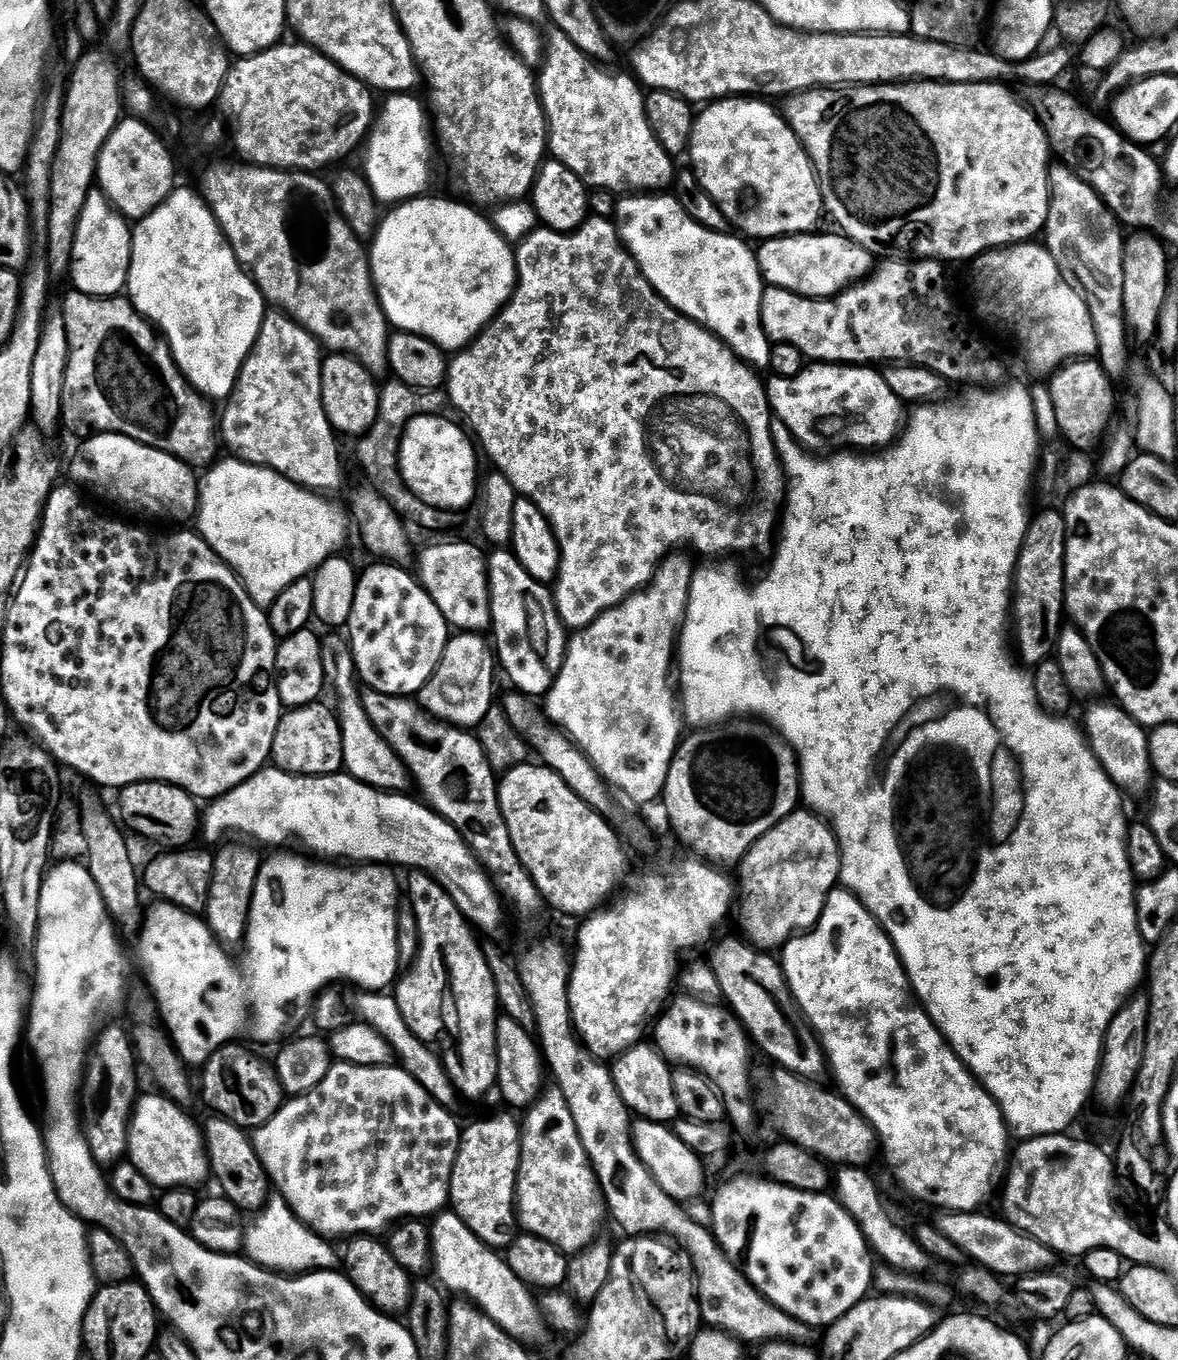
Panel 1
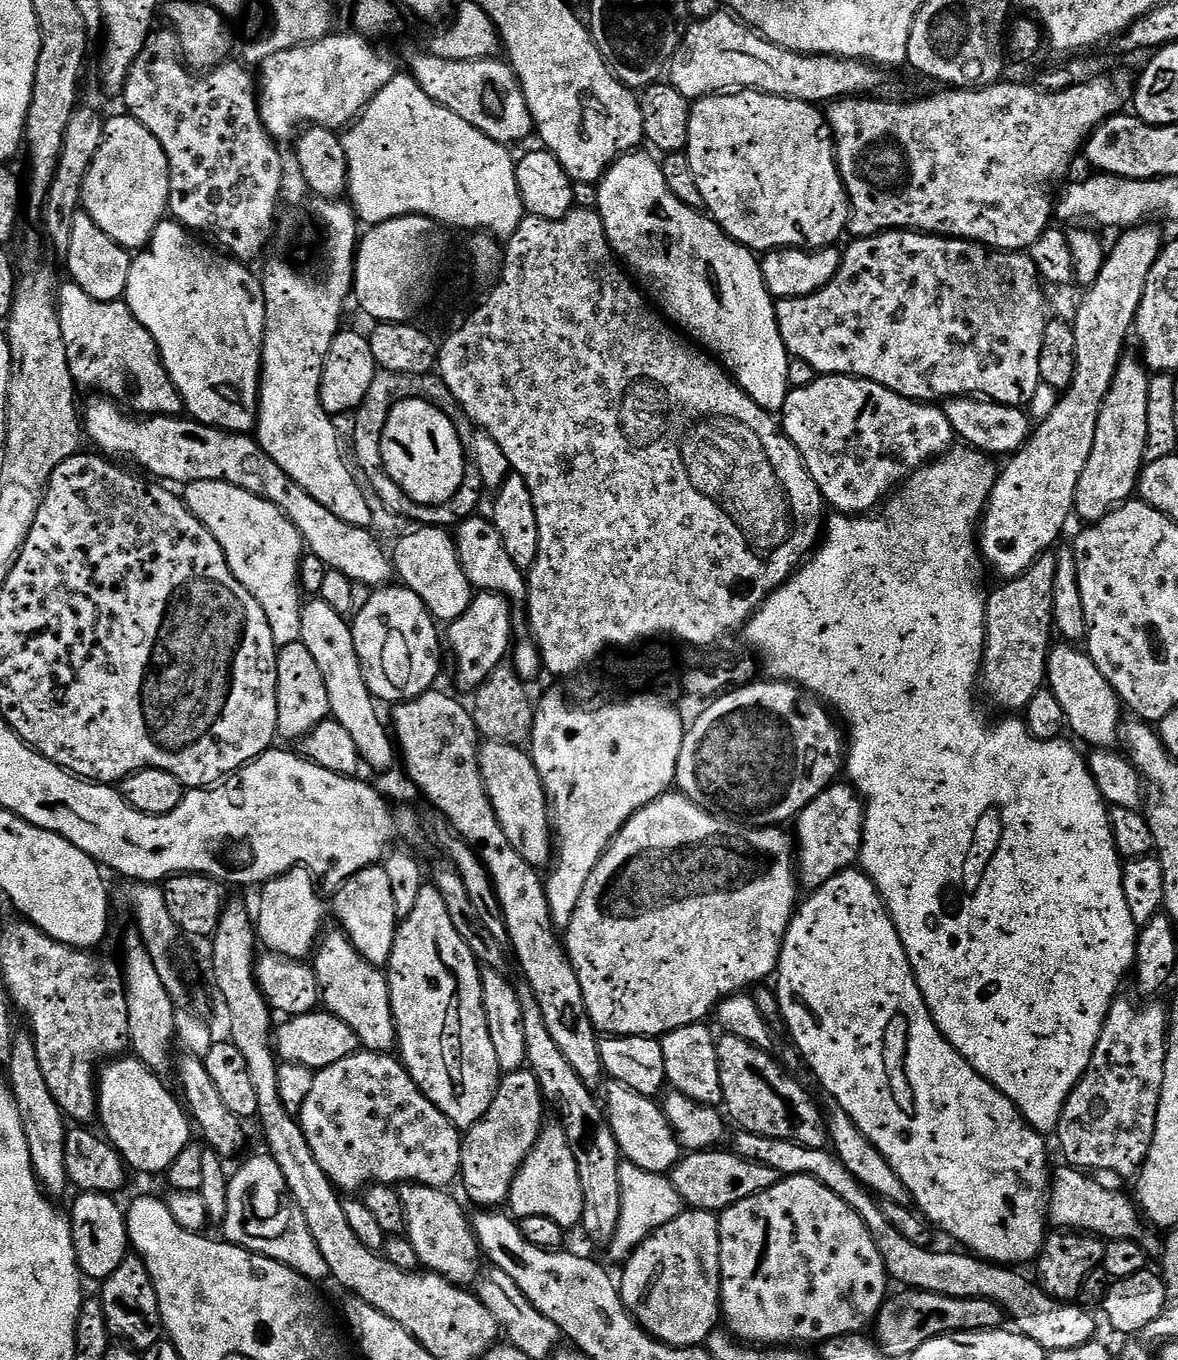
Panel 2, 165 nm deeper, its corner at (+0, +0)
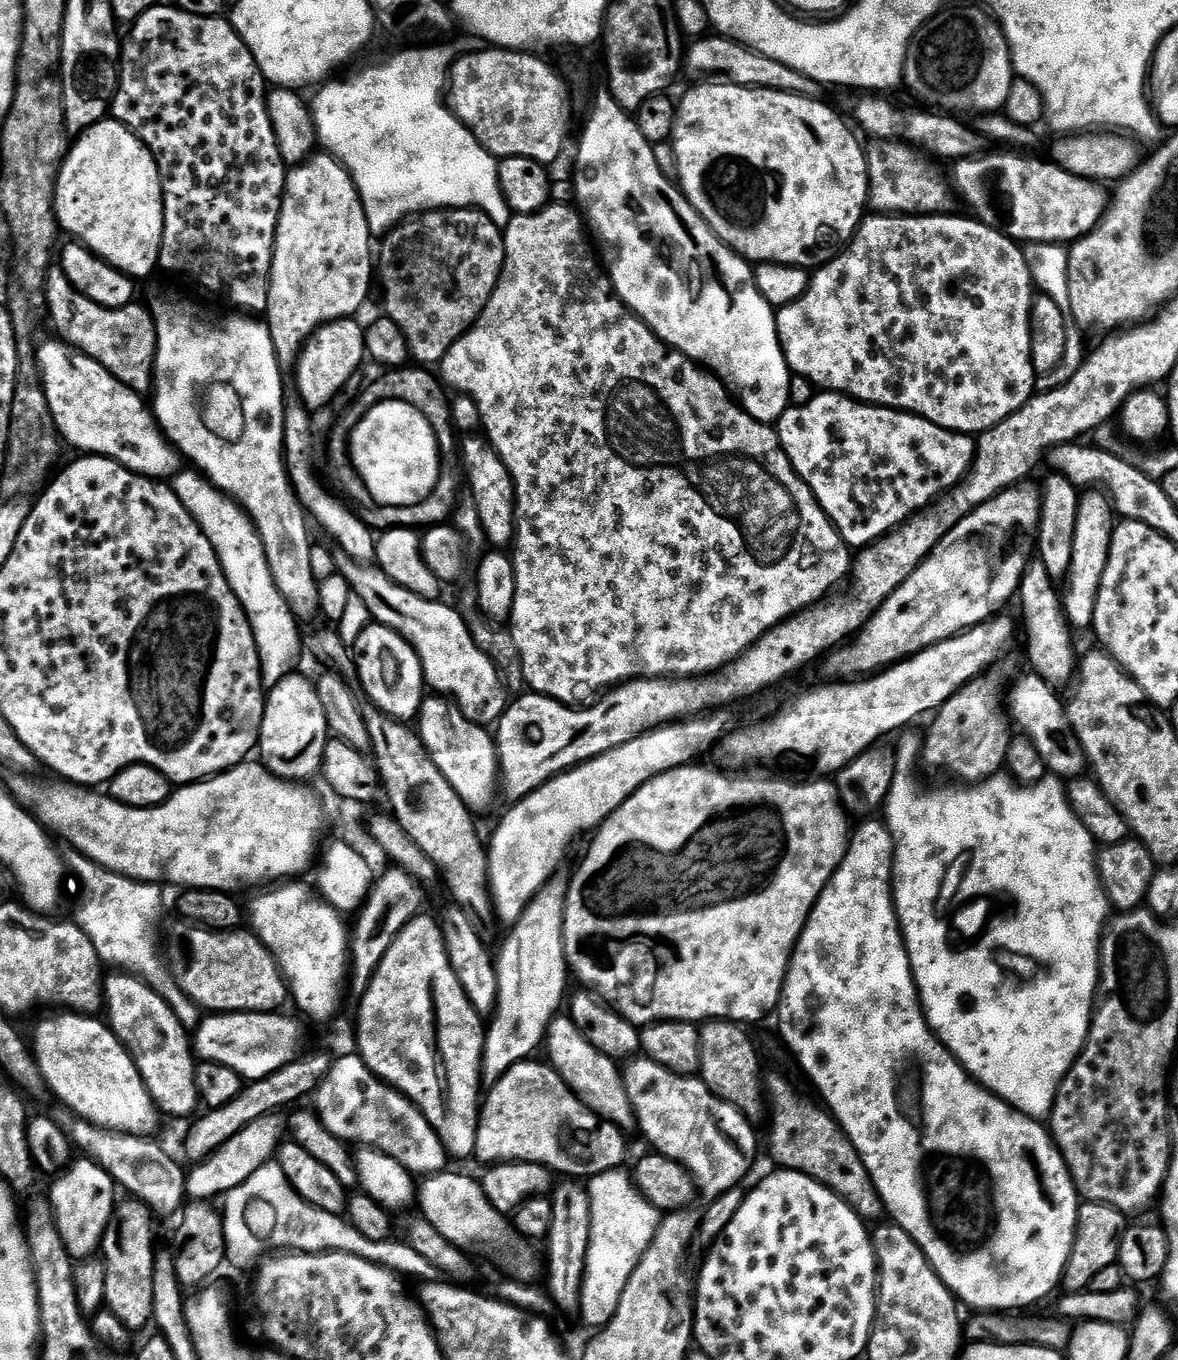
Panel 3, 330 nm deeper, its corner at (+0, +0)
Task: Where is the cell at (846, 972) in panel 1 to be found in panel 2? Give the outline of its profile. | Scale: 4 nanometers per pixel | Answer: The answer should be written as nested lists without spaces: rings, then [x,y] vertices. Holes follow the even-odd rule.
[[[855,867],[846,868],[809,896],[812,897],[805,904],[803,901],[799,905],[798,911],[788,924],[788,932],[784,935],[784,945],[780,951],[776,984],[774,983],[782,1024],[783,1027],[788,1027],[788,1032],[796,1043],[795,1051],[802,1057],[805,1065],[812,1067],[812,1072],[820,1079],[821,1086],[836,1099],[835,1107],[846,1113],[858,1126],[858,1130],[866,1134],[868,1141],[888,1159],[890,1166],[898,1174],[898,1178],[902,1178],[906,1190],[912,1195],[912,1204],[929,1225],[949,1232],[958,1243],[965,1244],[960,1246],[967,1249],[971,1255],[979,1256],[981,1260],[990,1260],[993,1264],[1005,1266],[1024,1266],[1020,1264],[1026,1263],[1027,1260],[1028,1263],[1035,1261],[1041,1246],[1044,1245],[1046,1212],[1042,1205],[1050,1187],[1045,1137],[1031,1128],[1012,1105],[1010,1098],[1006,1098],[989,1080],[976,1073],[970,1062],[966,1062],[966,1058],[962,1058],[956,1047],[940,1033],[940,1027],[932,1020],[924,996],[916,985],[916,976],[912,973],[908,955],[902,946],[902,938],[898,938],[892,915],[884,905],[884,899],[872,879]]]

